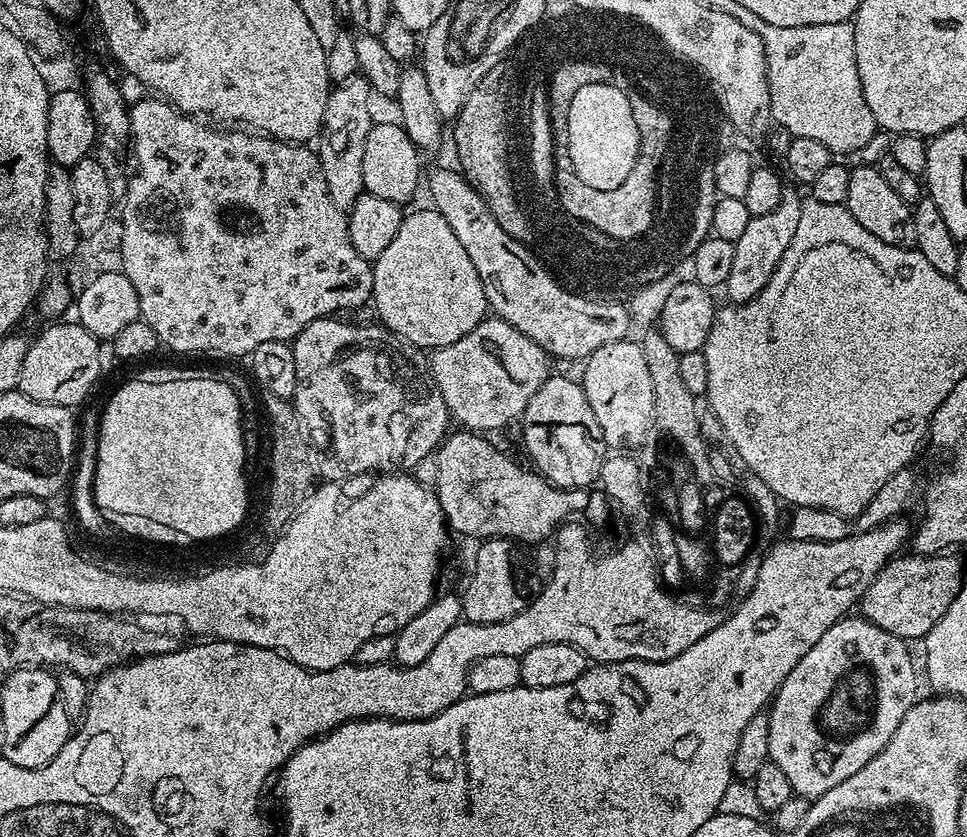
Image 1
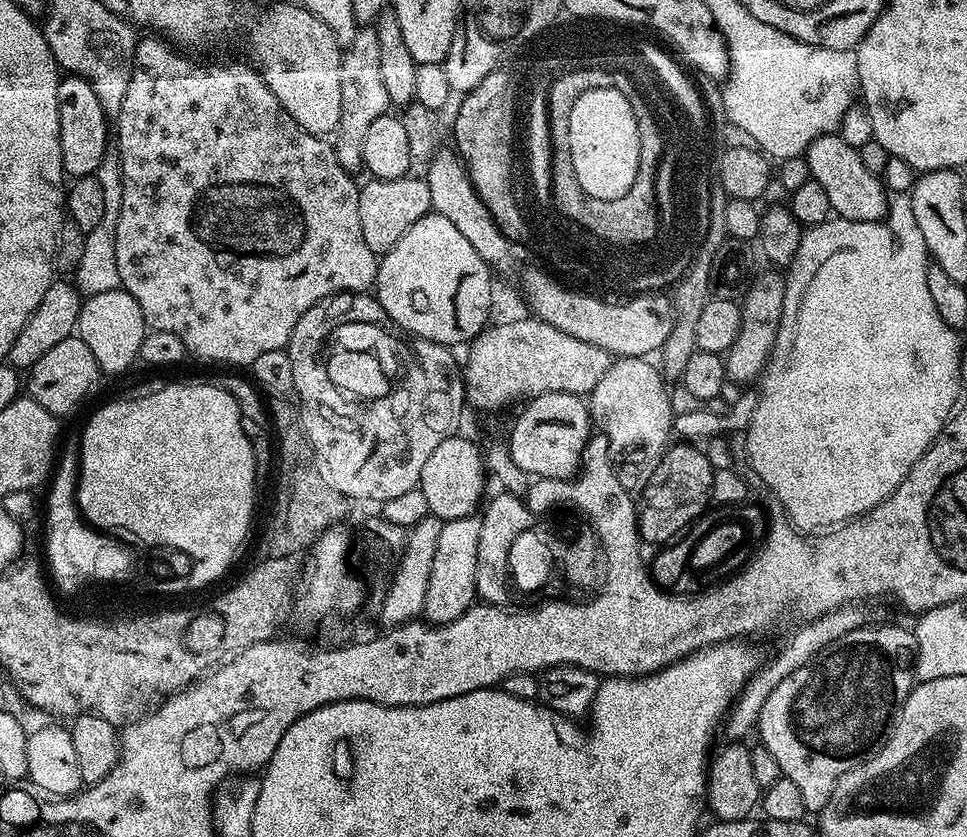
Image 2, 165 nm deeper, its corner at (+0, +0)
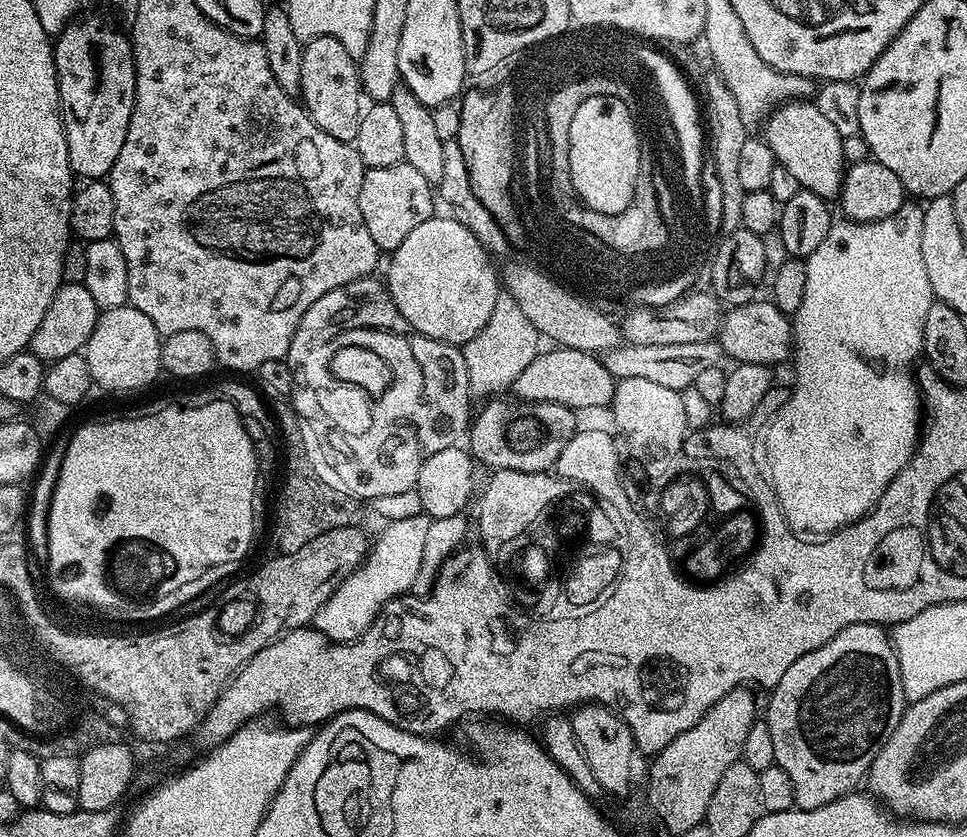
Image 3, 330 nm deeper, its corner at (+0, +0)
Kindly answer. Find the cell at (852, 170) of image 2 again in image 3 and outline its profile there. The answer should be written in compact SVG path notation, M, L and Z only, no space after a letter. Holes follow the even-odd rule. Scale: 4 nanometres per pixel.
M801 98L779 105L772 109L763 128L763 139L767 140L770 150L774 150L776 163L786 166L786 170L798 178L803 191L818 194L829 202L839 197L846 171L844 137L838 134L837 128L829 123L815 102Z

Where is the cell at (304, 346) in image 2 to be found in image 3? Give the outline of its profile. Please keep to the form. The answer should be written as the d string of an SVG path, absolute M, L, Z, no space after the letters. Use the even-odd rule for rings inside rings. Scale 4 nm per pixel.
M376 278L355 280L346 286L338 286L338 290L330 290L330 294L322 294L322 298L318 298L318 302L314 302L314 306L310 306L310 310L306 310L306 314L300 319L300 325L290 342L290 350L286 359L292 375L292 398L290 404L300 416L300 422L305 429L305 436L308 436L308 452L311 453L311 463L315 464L316 468L320 468L320 472L317 474L318 478L322 482L326 482L327 485L332 486L335 491L340 492L341 497L351 498L356 502L361 502L360 500L371 502L374 498L383 498L390 494L406 494L413 491L416 487L418 470L422 470L422 462L426 458L430 458L430 454L438 454L438 450L446 450L453 447L459 441L456 439L460 435L461 439L469 431L470 411L468 412L468 400L470 401L470 393L467 382L466 362L463 361L461 349L455 344L447 344L441 340L435 340L429 336L422 335L418 330L414 330L414 326L410 326L410 322L406 322L406 318L402 318L402 314L398 310L396 303L393 302L387 287L381 281L379 284ZM354 304L356 304L358 350L366 350L366 352L374 354L376 358L380 358L380 362L384 366L388 366L388 380L382 386L382 390L378 390L378 392L374 392L374 390L340 388L338 384L358 384L358 382L332 382L332 378L326 372L326 360L328 360L330 352L328 352L328 348L324 344L328 342L328 336L332 336L332 332L342 332L348 326L354 326Z

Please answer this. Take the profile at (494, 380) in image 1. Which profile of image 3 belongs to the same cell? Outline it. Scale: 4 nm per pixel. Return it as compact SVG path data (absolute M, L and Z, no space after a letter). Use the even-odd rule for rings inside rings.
M716 340L706 342L674 342L671 346L638 346L637 344L621 343L620 347L612 348L602 356L606 370L614 379L646 378L650 382L667 386L669 390L684 394L695 385L698 374L710 366L720 364L725 359L722 346Z

